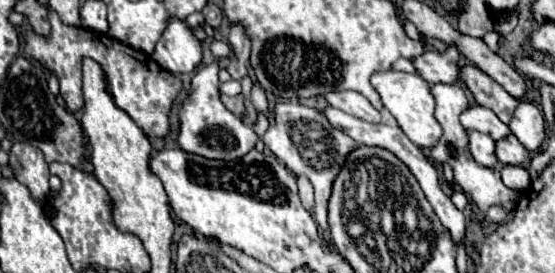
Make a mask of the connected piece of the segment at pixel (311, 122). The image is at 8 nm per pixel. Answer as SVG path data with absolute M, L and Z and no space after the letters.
M277 103L273 109L273 123L263 135L265 145L291 169L295 175L305 175L315 189L315 219L323 231L323 239L331 241L329 225L327 225L327 197L331 195L331 181L335 173L339 173L339 165L343 165L343 157L351 149L355 149L355 141L347 137L343 131L335 129L327 123L323 115L315 107L307 107L301 103Z

